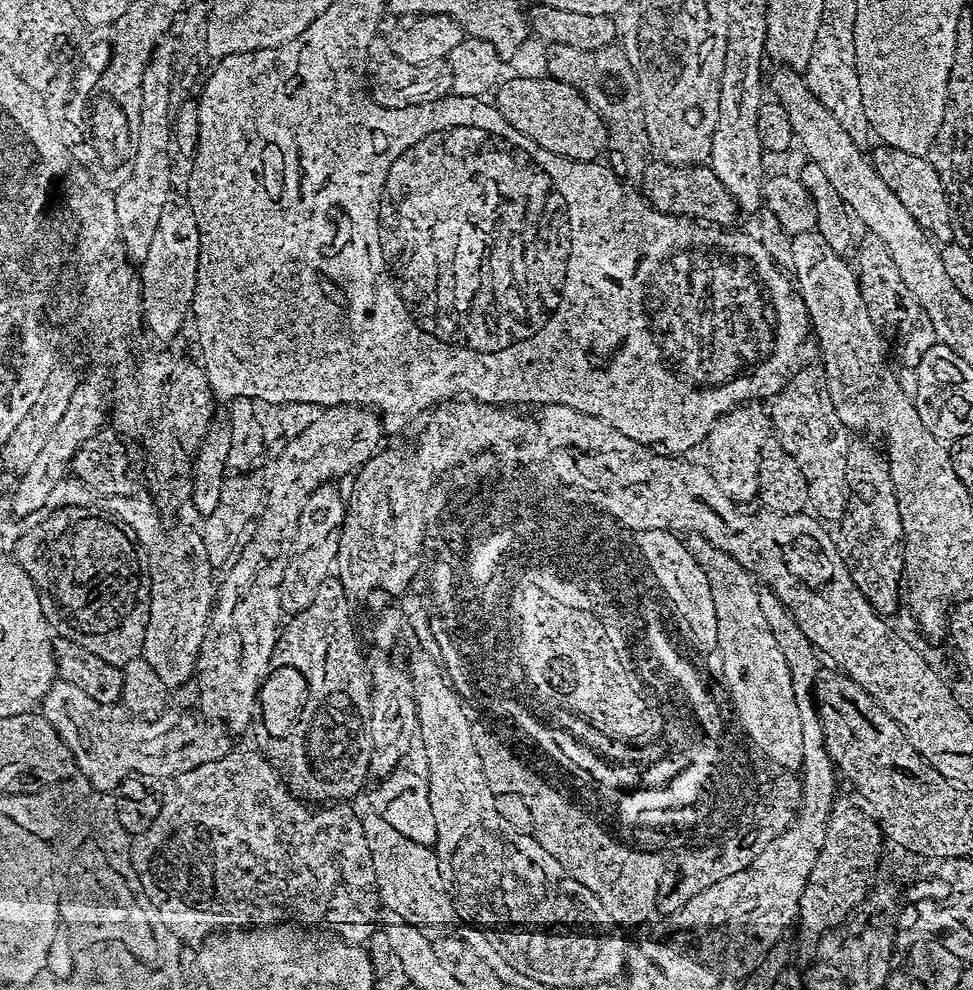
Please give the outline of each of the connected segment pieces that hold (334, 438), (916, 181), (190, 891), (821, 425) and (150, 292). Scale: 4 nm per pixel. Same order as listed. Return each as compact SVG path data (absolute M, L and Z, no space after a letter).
M339 404L324 409L315 423L293 435L281 450L276 465L270 468L263 512L214 592L212 614L194 673L195 683L200 683L199 711L203 719L223 726L232 734L246 731L248 723L254 720L260 683L268 674L276 639L282 631L280 583L286 561L284 539L295 529L303 503L312 492L335 481L335 476L359 470L381 447L380 436L382 420L373 409L361 408L359 404Z
M883 142L877 143L877 145L877 148L870 152L874 170L878 170L878 178L882 178L882 182L886 182L886 186L890 186L890 190L894 190L894 194L898 194L902 206L906 206L906 210L910 210L914 222L921 224L924 231L935 237L937 241L948 240L954 236L954 209L948 199L948 191L944 189L944 183L941 182L938 170L933 166L931 159L927 155L915 156L906 150L893 148L892 145Z
M229 750L225 756L218 758L218 762L206 762L206 766L194 766L194 770L186 770L167 781L168 789L162 792L158 818L154 818L150 830L146 830L131 841L132 865L138 874L139 891L156 911L158 918L162 918L166 930L170 930L177 941L184 940L180 942L188 946L206 939L212 932L270 928L274 924L285 922L291 922L297 926L327 926L329 929L339 930L343 939L349 942L367 941L374 931L372 923L375 922L376 915L382 912L382 901L376 885L377 863L374 859L370 836L364 833L363 822L348 809L351 807L344 802L309 807L284 785L284 780L276 773L276 767L260 755L259 751L236 751Z
M821 363L808 364L800 370L795 369L790 375L786 386L773 397L770 405L771 427L777 440L782 444L794 462L797 462L799 470L806 478L808 501L813 511L823 520L841 521L848 511L849 483L846 479L847 459L849 446L852 441L851 431L845 426L838 412L834 408L834 402L830 399L829 387L826 386L825 370Z
M187 206L160 209L155 221L156 229L148 240L148 249L144 252L144 261L138 264L138 308L144 311L142 324L149 328L160 340L172 340L180 332L184 319L189 319L192 311L192 299L196 293L196 275L198 274L198 258L200 257L200 231L196 228L196 220L192 209Z

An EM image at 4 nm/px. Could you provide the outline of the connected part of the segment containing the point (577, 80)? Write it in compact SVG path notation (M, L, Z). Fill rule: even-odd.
M550 44L546 66L551 79L571 84L580 97L604 119L604 126L608 130L607 167L621 178L639 178L650 162L650 145L646 134L642 90L623 47L577 50L574 46Z

